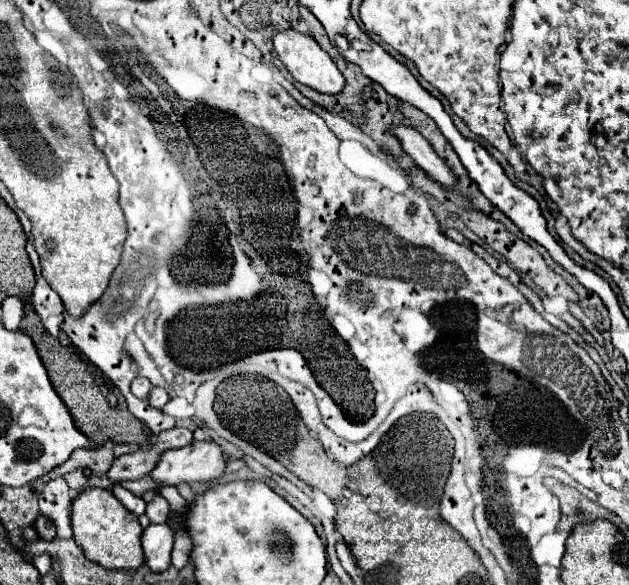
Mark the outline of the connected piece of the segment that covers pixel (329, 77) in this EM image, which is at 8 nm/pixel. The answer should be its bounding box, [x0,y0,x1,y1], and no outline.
[274,29,344,95]

